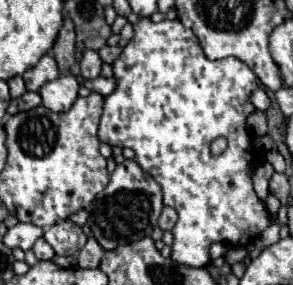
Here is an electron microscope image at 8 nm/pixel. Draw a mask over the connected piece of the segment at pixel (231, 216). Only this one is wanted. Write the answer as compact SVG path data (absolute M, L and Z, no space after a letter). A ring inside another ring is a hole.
M140 18L138 24L134 24L134 38L128 42L128 46L122 50L120 58L112 64L114 68L114 78L116 78L116 88L110 96L104 98L104 112L102 112L102 120L100 120L100 128L98 128L98 138L100 142L104 144L110 144L110 146L128 146L136 152L136 162L140 164L140 168L144 172L148 172L162 188L162 194L164 194L164 206L172 206L176 212L178 212L178 222L176 226L172 228L172 234L174 234L174 244L172 244L172 260L178 262L178 264L184 264L184 266L192 266L192 268L204 268L210 264L210 244L212 242L230 242L230 244L238 244L238 246L248 246L250 240L256 240L272 222L274 218L268 214L268 208L266 204L256 196L254 188L252 188L252 164L260 164L260 156L262 152L254 146L254 138L248 130L248 116L256 110L254 104L250 102L250 94L254 90L258 90L258 78L256 74L238 58L224 58L224 60L208 60L196 34L190 30L190 28L184 28L180 20L162 20L162 22L152 22L150 18ZM224 136L228 140L228 148L224 150L224 154L220 156L212 156L210 154L210 142L214 138L220 138Z

